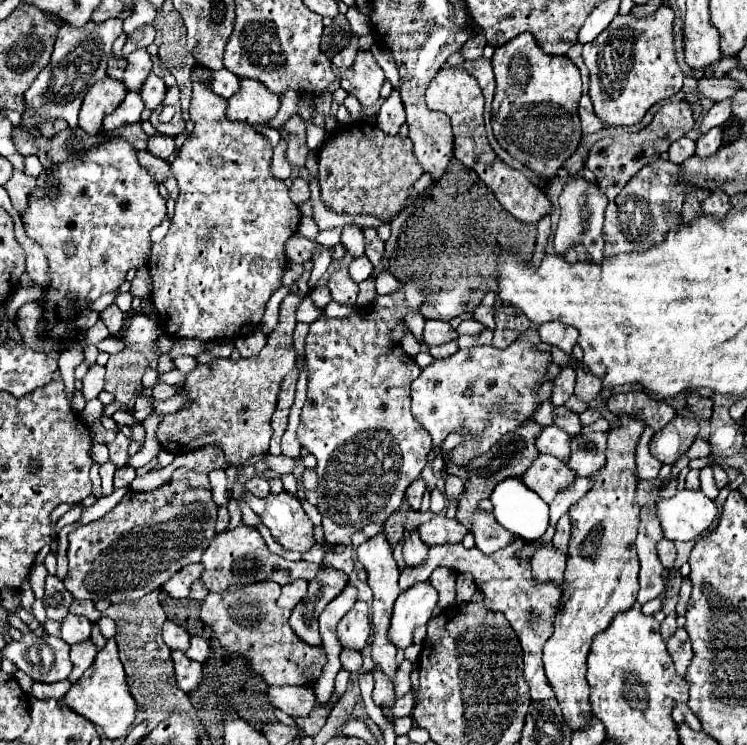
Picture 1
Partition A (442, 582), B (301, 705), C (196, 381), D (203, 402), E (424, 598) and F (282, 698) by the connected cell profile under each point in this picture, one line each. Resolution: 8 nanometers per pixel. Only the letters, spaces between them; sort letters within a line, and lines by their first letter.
A
B F
C D
E

